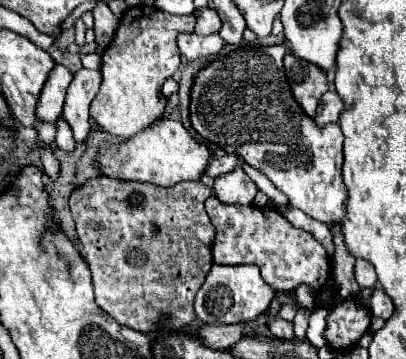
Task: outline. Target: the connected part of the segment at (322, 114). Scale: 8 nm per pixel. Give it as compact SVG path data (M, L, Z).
M327 92L321 98L321 104L319 104L317 114L315 114L315 122L319 126L325 126L329 122L337 122L341 112L343 112L343 100L341 100L341 96L337 92Z

